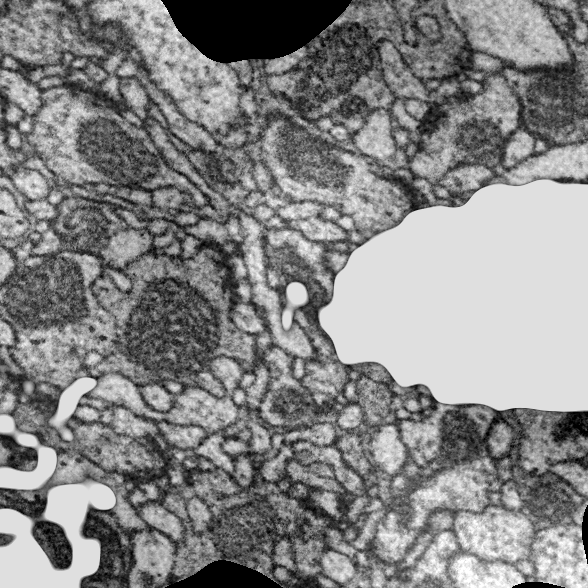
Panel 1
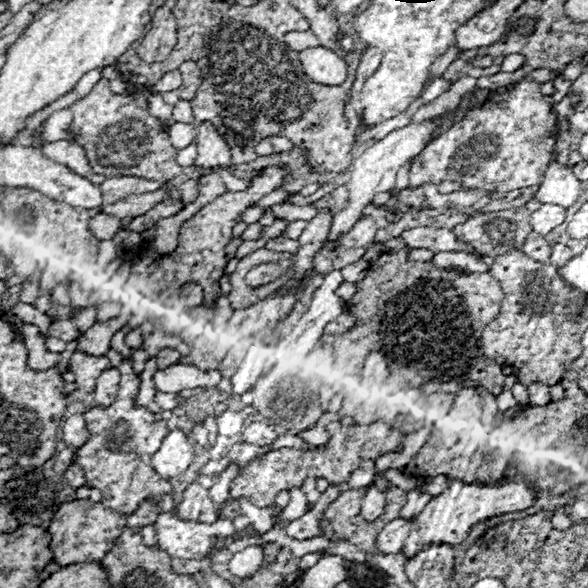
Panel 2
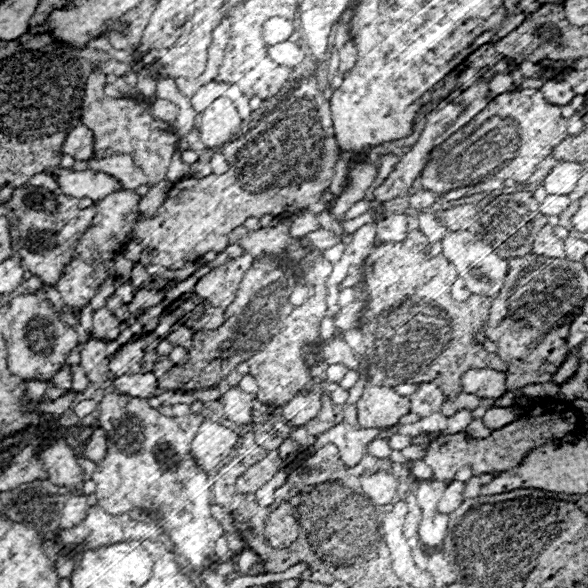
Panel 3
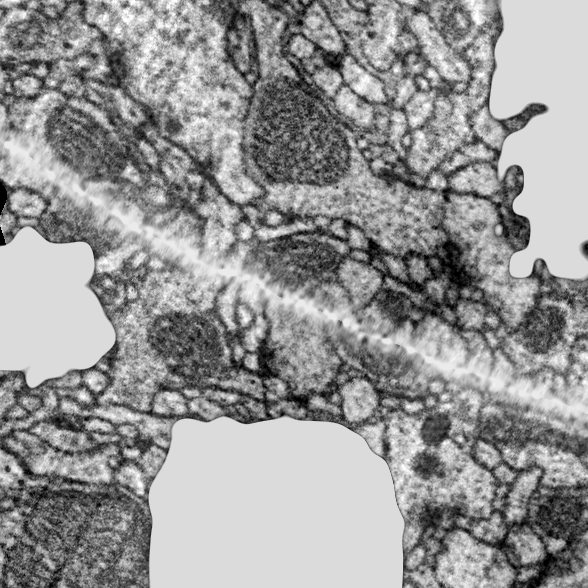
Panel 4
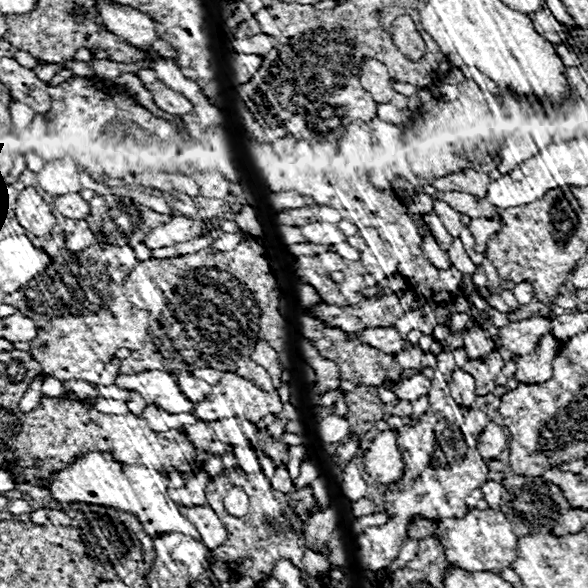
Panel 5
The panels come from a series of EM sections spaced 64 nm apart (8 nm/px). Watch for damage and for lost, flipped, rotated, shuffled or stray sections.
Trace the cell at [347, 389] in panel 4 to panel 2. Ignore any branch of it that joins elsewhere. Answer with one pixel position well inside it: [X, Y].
[228, 424]

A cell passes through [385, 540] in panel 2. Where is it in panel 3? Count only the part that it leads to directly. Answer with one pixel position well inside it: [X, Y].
[450, 500]

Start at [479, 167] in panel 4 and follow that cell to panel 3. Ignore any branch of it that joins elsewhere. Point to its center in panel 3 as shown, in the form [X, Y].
[93, 185]

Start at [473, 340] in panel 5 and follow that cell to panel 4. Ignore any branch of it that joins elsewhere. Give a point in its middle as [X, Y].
[471, 316]

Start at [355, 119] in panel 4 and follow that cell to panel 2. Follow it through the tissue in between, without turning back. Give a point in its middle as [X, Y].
[212, 152]

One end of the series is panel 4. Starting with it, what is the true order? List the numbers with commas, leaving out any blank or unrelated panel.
4, 3, 1, 5, 2

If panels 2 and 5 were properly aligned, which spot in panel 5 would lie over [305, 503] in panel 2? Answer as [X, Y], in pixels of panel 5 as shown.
[310, 498]

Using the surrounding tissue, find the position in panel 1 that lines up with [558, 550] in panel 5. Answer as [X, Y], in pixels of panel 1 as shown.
[572, 544]

